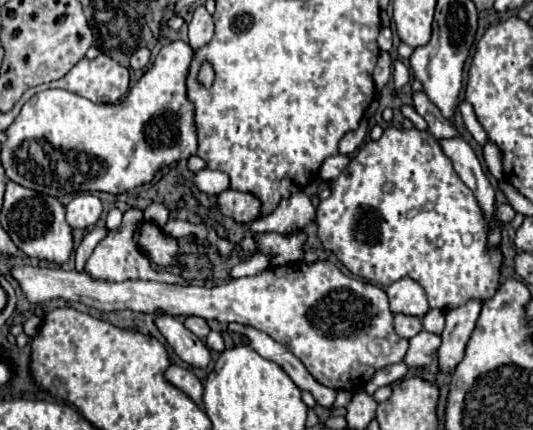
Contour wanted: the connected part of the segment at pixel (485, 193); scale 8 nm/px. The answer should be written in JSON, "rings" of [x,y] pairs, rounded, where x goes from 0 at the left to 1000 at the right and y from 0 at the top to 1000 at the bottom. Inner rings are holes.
{"rings":[[[854,316],[846,326],[831,326],[831,353],[850,377],[850,391],[861,405],[861,414],[887,442],[895,470],[902,474],[902,484],[910,493],[910,507],[917,512],[917,526],[921,526],[917,572],[936,572],[940,544],[936,544],[936,526],[925,512],[929,447],[925,447],[914,409],[906,405],[891,353],[884,349],[884,340],[865,316]]]}

